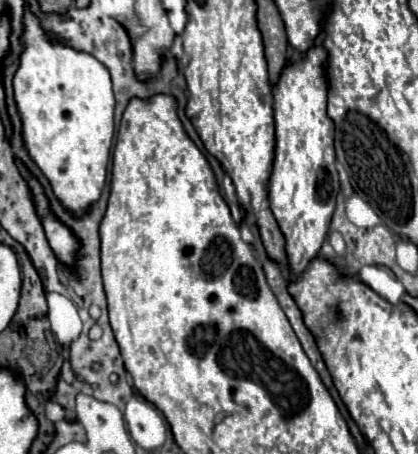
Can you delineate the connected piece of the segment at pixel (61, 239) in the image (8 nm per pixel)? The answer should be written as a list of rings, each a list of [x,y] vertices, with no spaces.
[[[45,217],[45,235],[53,253],[57,253],[61,261],[69,261],[69,257],[73,257],[73,249],[77,249],[77,239],[55,217]]]

